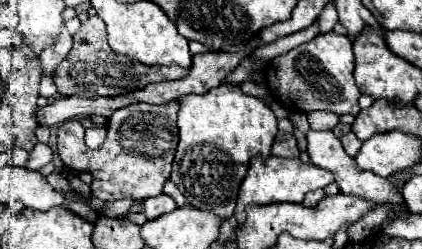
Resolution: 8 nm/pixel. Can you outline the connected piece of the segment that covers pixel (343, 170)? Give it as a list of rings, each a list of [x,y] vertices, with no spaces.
[[[308,131],[306,133],[306,139],[308,139],[308,155],[310,155],[310,161],[322,169],[328,169],[332,175],[334,175],[334,181],[336,185],[340,187],[342,193],[350,193],[350,195],[366,195],[366,199],[376,199],[378,205],[382,203],[392,203],[392,207],[396,209],[394,215],[402,215],[404,213],[404,205],[402,205],[402,199],[398,195],[398,189],[390,183],[390,179],[384,179],[376,173],[370,173],[370,171],[360,171],[356,167],[356,163],[352,163],[352,157],[346,155],[340,139],[332,133],[332,131]]]

